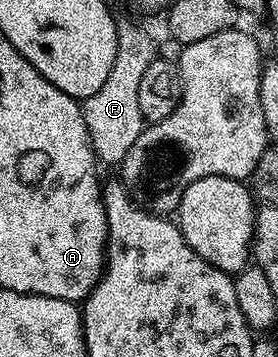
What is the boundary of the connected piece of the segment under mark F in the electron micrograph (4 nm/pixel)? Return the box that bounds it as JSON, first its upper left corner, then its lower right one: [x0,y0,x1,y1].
[82,16,159,166]

